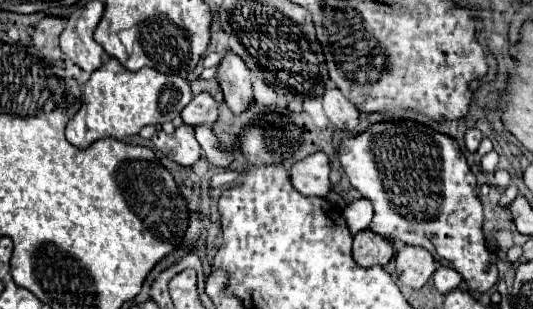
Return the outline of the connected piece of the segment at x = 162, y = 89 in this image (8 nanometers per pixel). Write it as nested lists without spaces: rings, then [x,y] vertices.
[[[110,58],[98,70],[92,72],[90,80],[84,84],[84,98],[80,110],[66,126],[66,138],[82,148],[92,144],[98,138],[118,138],[138,134],[146,124],[172,122],[174,116],[182,112],[182,108],[192,100],[192,90],[188,80],[180,76],[160,74],[152,68],[142,68],[138,72],[126,70],[116,58]]]

